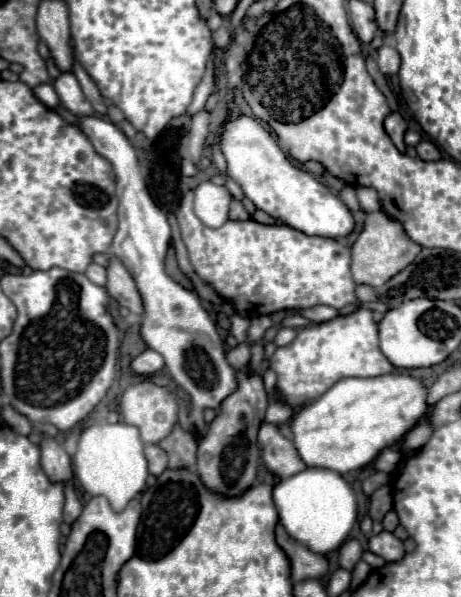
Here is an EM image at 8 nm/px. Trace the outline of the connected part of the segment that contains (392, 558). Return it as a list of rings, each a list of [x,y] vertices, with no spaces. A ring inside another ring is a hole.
[[[380,532],[368,542],[368,550],[382,556],[386,562],[398,562],[404,558],[404,544],[390,532]]]

